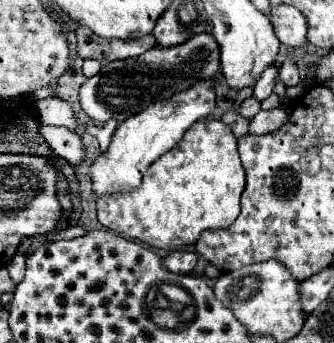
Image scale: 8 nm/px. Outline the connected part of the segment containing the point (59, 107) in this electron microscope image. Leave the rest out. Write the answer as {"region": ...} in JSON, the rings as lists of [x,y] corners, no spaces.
{"region":[[[44,98],[36,102],[38,118],[50,126],[64,126],[68,130],[78,128],[78,120],[74,116],[74,110],[68,102],[62,102],[58,98]]]}

